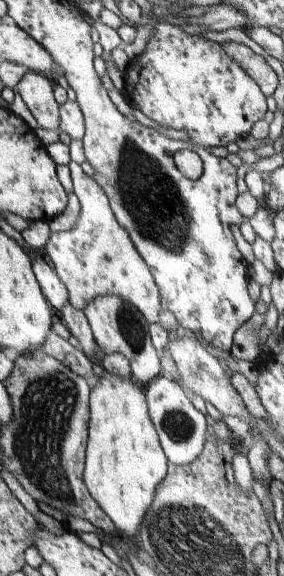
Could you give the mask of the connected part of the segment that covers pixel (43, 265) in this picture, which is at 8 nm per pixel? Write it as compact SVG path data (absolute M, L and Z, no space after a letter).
M44 253L32 263L32 269L38 285L45 297L45 300L51 307L61 311L69 302L67 289L63 286L61 279L57 276L56 271L47 260Z

